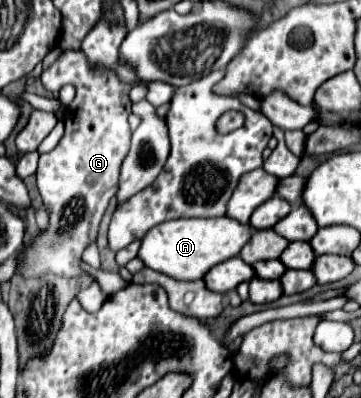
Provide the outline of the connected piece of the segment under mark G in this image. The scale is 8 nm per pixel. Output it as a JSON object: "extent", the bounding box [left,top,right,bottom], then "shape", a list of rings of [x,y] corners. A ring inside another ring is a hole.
{"extent":[18,50,134,278],"shape":[[[64,50],[54,64],[42,72],[42,84],[47,90],[72,84],[76,96],[64,110],[64,136],[52,152],[40,156],[36,170],[38,190],[50,214],[50,228],[40,234],[32,250],[20,256],[18,268],[24,276],[32,278],[42,276],[42,272],[78,276],[82,274],[78,266],[82,250],[96,240],[98,224],[110,198],[118,190],[120,164],[132,137],[128,117],[132,112],[130,90],[134,84],[122,84],[122,80],[114,76],[114,68],[92,66],[80,50]]]}

